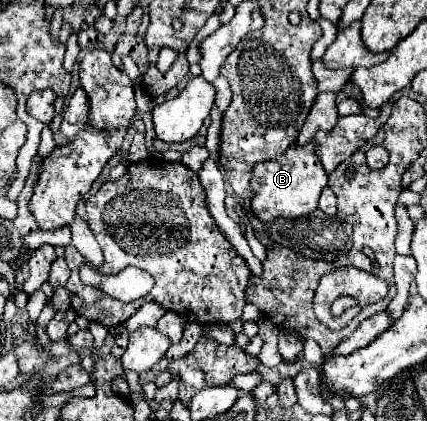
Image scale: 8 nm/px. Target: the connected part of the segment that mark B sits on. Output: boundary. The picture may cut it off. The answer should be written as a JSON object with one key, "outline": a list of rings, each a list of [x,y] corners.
{"outline":[[[314,143],[292,145],[292,149],[286,149],[284,155],[254,165],[252,169],[254,197],[250,209],[262,223],[272,223],[280,217],[292,219],[292,217],[308,215],[312,213],[312,209],[318,207],[318,199],[326,183],[328,183],[328,175],[314,153]]]}

